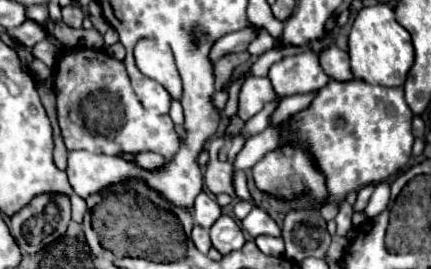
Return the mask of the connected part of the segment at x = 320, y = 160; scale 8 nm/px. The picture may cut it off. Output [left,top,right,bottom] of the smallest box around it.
[287,80,413,236]

